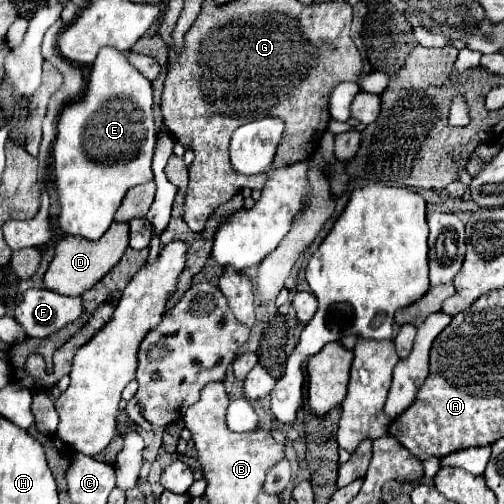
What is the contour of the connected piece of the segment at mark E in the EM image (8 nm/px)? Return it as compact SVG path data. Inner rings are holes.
M102 48L92 64L90 80L80 102L62 110L54 142L54 174L60 202L58 228L66 236L100 238L114 222L114 214L130 188L152 180L152 148L156 128L152 120L150 82L114 48Z

